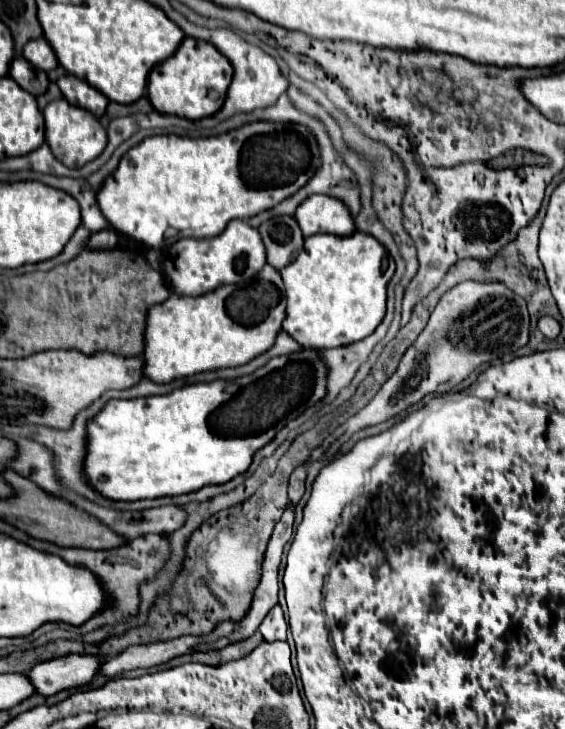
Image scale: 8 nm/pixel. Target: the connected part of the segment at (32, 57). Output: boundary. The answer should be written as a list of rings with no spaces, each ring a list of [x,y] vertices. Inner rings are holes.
[[[44,36],[42,38],[36,38],[36,40],[30,40],[30,44],[24,46],[24,52],[22,54],[38,70],[48,72],[48,70],[52,70],[52,68],[58,66],[58,58],[56,58],[52,46],[48,44],[48,40]]]

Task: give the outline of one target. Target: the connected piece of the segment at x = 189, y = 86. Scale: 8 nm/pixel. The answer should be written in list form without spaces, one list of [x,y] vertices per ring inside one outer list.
[[[184,38],[174,56],[152,68],[148,80],[148,96],[158,112],[198,120],[212,116],[224,104],[230,80],[232,64],[218,48],[214,48],[214,44],[206,40]]]

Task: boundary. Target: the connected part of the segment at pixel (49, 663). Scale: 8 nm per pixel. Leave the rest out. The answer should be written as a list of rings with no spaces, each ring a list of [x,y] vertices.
[[[60,656],[36,664],[26,676],[40,696],[52,696],[60,690],[88,684],[102,662],[102,656]]]

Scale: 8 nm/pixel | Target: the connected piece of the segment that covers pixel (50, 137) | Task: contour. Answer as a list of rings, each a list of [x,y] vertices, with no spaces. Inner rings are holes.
[[[66,98],[50,102],[44,108],[44,120],[46,120],[46,142],[52,148],[54,156],[68,168],[82,168],[84,164],[92,162],[94,158],[100,156],[100,152],[108,142],[106,128],[100,124],[100,120],[90,110],[72,106]]]

